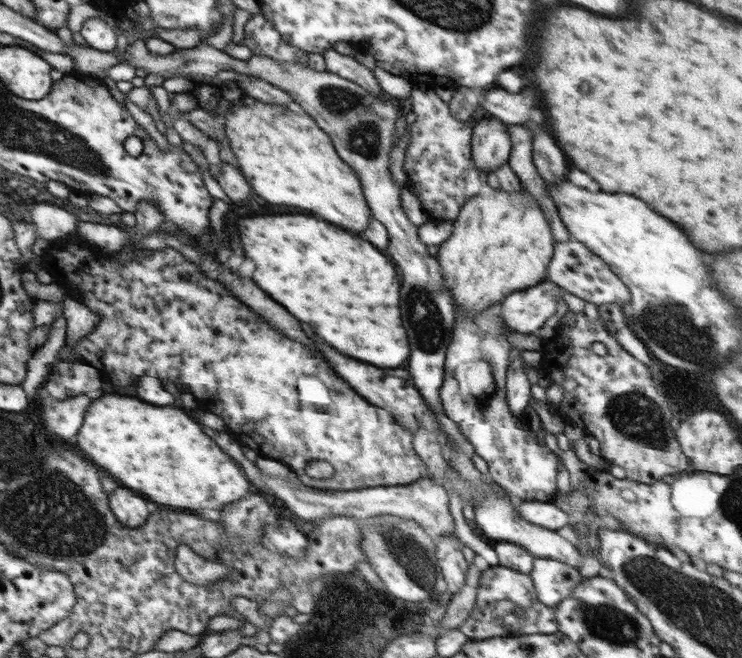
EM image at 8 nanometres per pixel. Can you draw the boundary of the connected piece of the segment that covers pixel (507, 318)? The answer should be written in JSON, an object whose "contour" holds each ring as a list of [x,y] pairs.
{"contour":[[[540,282],[532,287],[512,291],[510,295],[504,297],[501,302],[500,317],[502,317],[504,325],[512,327],[512,332],[537,334],[538,330],[544,326],[544,322],[556,312],[560,298],[562,298],[561,287],[552,282]]]}

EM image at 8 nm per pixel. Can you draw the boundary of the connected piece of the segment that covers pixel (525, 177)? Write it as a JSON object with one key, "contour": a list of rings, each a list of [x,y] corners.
{"contour":[[[507,124],[506,129],[512,140],[508,164],[518,175],[523,188],[526,188],[530,195],[538,201],[538,207],[542,207],[545,218],[549,221],[553,240],[556,240],[556,243],[567,242],[572,236],[564,227],[558,209],[556,209],[556,203],[550,197],[546,189],[547,185],[532,160],[532,132],[529,128],[519,124]]]}

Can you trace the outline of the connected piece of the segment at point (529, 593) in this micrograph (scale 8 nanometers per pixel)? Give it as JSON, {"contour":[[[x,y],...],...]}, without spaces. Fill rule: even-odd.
{"contour":[[[493,565],[482,571],[473,615],[459,629],[471,640],[528,634],[554,634],[559,630],[555,610],[536,594],[530,574],[510,567]]]}

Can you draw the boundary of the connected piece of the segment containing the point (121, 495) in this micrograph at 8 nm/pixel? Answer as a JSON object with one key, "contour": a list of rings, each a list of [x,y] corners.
{"contour":[[[120,488],[112,494],[112,510],[124,524],[136,528],[144,525],[150,518],[148,500],[138,496],[130,488]]]}

